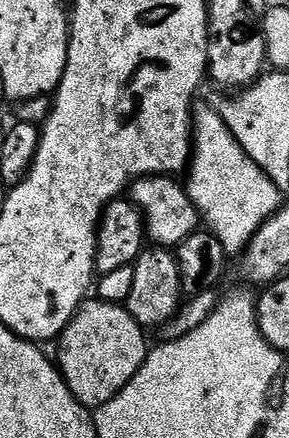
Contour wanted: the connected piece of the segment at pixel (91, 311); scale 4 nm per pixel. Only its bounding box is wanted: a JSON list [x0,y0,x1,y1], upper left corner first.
[55,298,147,409]

